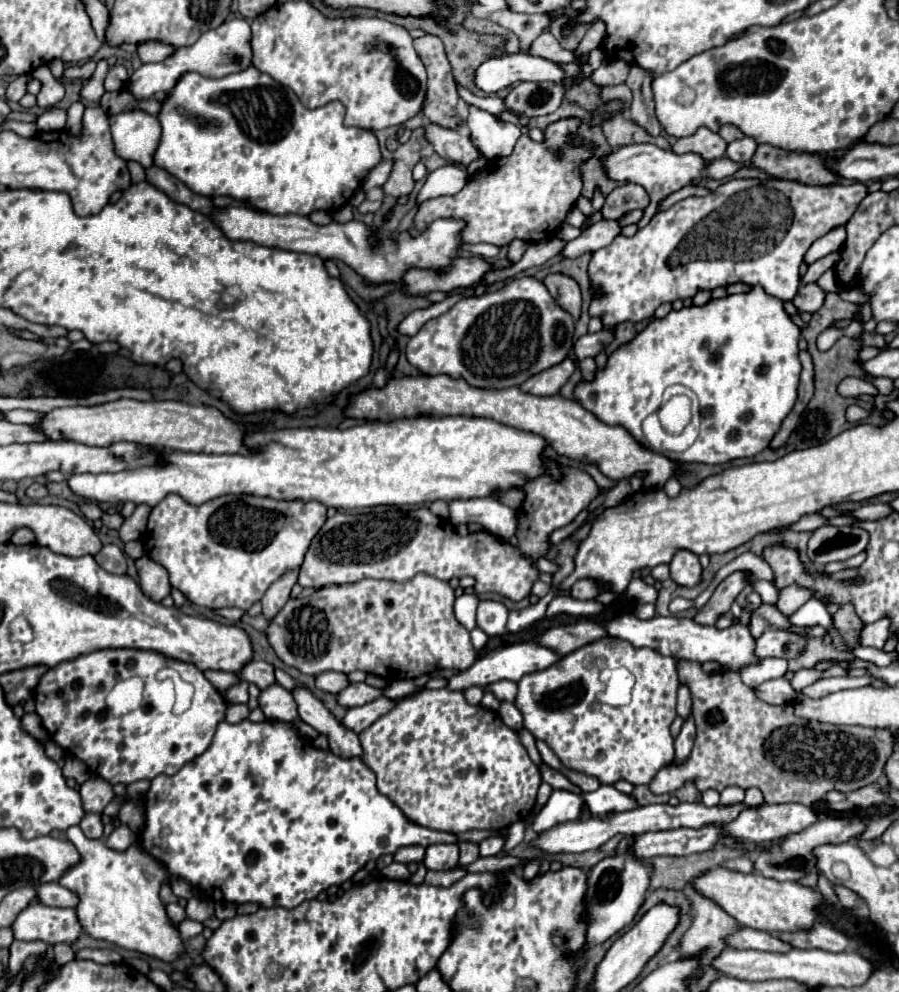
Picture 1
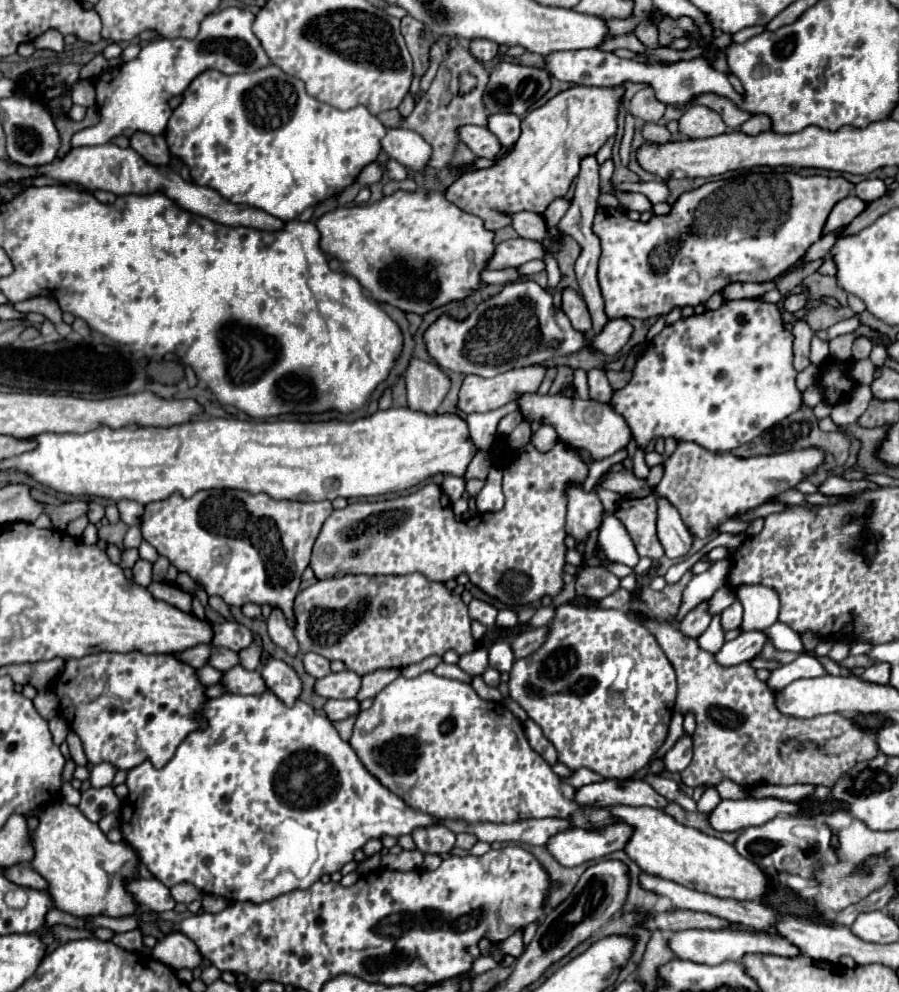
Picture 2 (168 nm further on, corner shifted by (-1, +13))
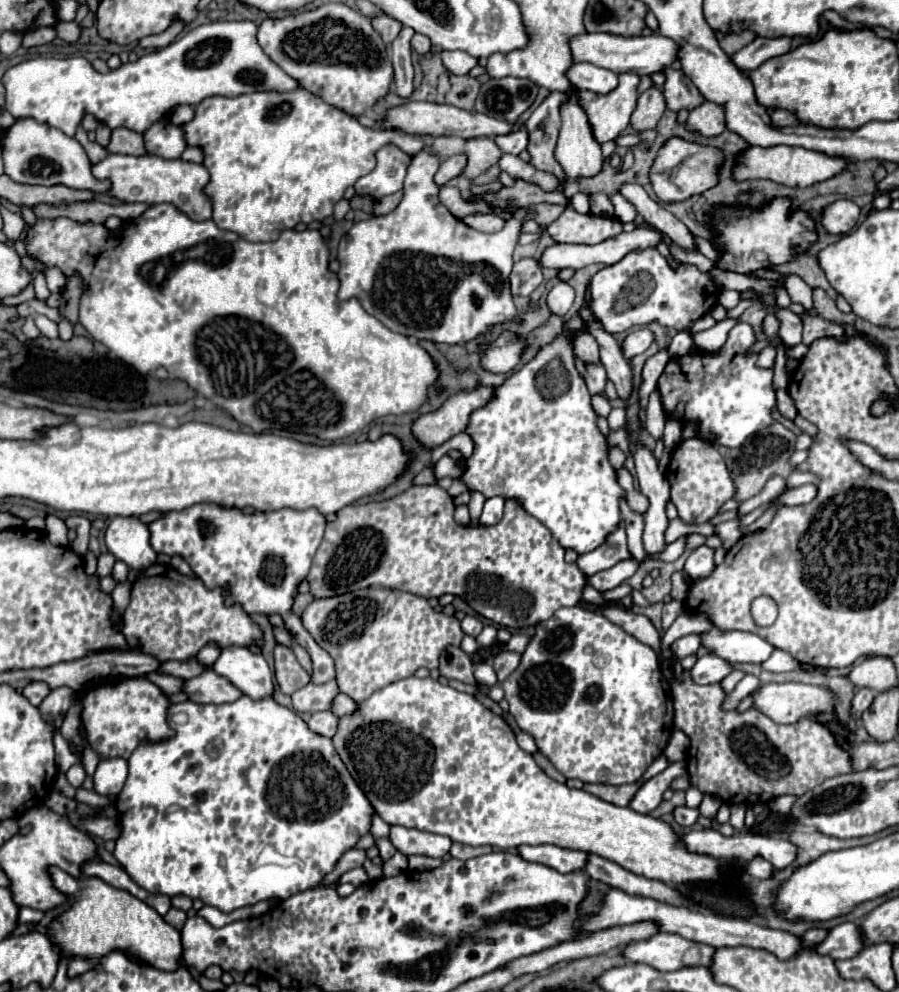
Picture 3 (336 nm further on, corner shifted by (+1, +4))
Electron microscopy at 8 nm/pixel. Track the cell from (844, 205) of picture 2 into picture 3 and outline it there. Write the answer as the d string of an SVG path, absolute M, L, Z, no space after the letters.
M836 200L822 210L822 226L828 234L844 236L852 232L860 218L860 206L852 200Z

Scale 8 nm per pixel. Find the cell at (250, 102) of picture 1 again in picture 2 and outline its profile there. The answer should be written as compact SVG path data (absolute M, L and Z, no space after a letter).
M276 65L260 71L224 75L220 71L202 71L182 95L182 103L172 111L166 127L166 143L174 157L188 169L194 183L216 189L232 203L246 203L282 221L296 219L306 207L328 197L338 197L352 185L358 173L380 153L380 141L386 127L368 113L366 107L340 111L328 103L310 97L304 83Z

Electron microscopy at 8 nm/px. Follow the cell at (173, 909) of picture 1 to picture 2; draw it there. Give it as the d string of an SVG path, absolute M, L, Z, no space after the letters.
M142 877L134 879L132 883L128 883L128 891L146 909L162 913L176 907L176 901L172 899L170 889L158 879L142 879Z

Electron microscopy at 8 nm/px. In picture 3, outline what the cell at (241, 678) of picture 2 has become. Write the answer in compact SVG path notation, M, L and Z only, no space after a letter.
M210 668L200 676L184 680L182 692L188 696L188 700L198 704L226 704L242 696L238 688L234 688L226 678L214 674Z

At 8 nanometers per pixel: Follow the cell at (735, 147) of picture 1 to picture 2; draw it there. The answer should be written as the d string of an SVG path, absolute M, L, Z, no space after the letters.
M754 115L740 127L740 131L746 135L758 135L762 131L770 131L770 127L772 127L772 123L770 123L768 115Z

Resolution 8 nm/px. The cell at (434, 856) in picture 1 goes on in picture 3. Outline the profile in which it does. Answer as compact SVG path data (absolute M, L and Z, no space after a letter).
M390 826L388 840L394 844L396 850L400 850L406 856L422 854L430 858L444 858L452 846L452 840L448 836L404 826Z

